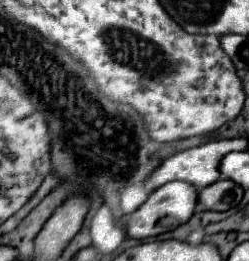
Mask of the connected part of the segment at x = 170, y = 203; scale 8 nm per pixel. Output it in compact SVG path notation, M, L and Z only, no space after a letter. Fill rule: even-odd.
M171 181L159 187L157 191L153 191L149 199L133 215L129 215L129 219L125 221L127 233L133 239L147 239L147 237L155 237L155 235L173 231L191 219L195 205L197 205L197 187L185 181Z

